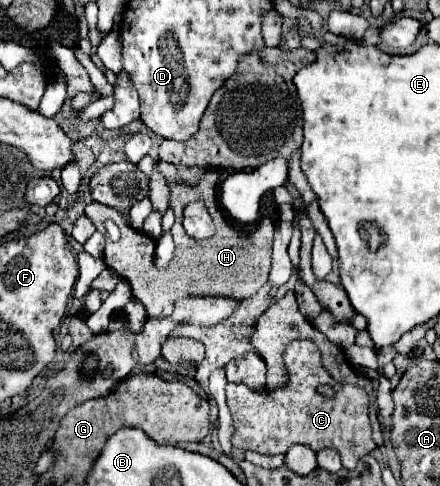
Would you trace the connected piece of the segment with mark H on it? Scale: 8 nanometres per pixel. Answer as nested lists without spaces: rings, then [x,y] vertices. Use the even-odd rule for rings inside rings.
[[[166,162],[158,164],[158,170],[162,170],[162,176],[170,182],[170,206],[176,212],[176,222],[172,226],[172,236],[174,236],[174,258],[166,268],[158,268],[154,264],[154,252],[156,252],[156,242],[146,236],[140,230],[130,228],[118,210],[112,206],[102,206],[100,202],[90,202],[86,206],[86,214],[96,226],[98,232],[104,232],[104,220],[114,220],[118,228],[122,228],[122,240],[118,244],[106,240],[104,248],[104,262],[108,264],[110,270],[114,270],[118,276],[128,280],[132,288],[132,296],[146,308],[148,318],[162,318],[168,316],[174,308],[174,302],[184,296],[218,296],[218,298],[233,298],[242,301],[254,295],[264,284],[270,272],[270,258],[272,258],[272,245],[274,236],[274,225],[268,218],[260,218],[253,230],[243,231],[229,222],[222,216],[220,204],[218,204],[218,184],[220,176],[214,170],[202,172],[202,178],[198,184],[190,186],[184,182],[178,182],[178,170],[175,166],[170,166]],[[190,202],[204,202],[206,208],[210,210],[210,216],[214,218],[216,226],[216,236],[210,240],[194,240],[186,234],[182,226],[184,218],[184,206]]]

